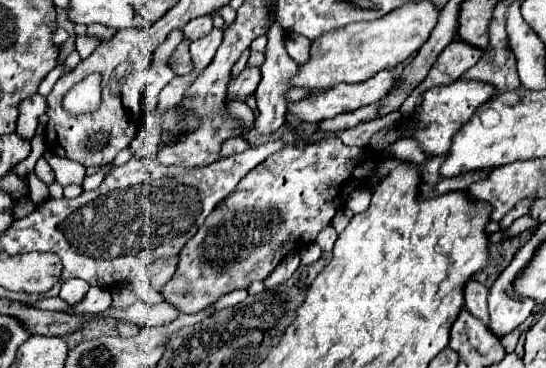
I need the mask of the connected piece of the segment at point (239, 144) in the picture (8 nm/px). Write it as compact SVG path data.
M231 138L225 146L223 146L223 150L221 150L221 156L235 156L235 154L239 154L239 152L243 152L245 148L249 148L251 144L245 140L245 138Z

